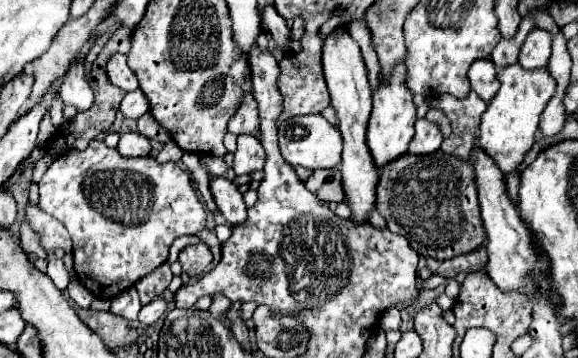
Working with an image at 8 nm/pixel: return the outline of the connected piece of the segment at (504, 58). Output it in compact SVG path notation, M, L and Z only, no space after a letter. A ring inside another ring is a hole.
M522 18L516 34L512 38L502 38L496 48L492 50L492 56L490 60L496 64L496 68L504 68L504 66L510 66L518 60L518 54L520 54L520 46L522 42L526 40L526 34L530 32L530 28L534 28L534 22L530 22L530 18Z

